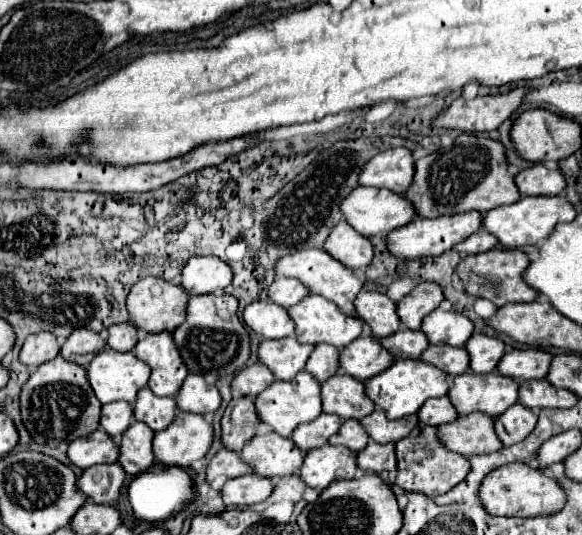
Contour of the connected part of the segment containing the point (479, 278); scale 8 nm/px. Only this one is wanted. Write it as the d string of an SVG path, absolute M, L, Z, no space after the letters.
M490 249L486 253L468 255L464 261L458 263L456 273L462 279L464 291L468 295L490 299L496 307L502 307L504 303L530 301L530 297L524 297L524 295L538 295L538 291L530 289L522 279L522 271L526 267L528 267L528 257L518 249Z

